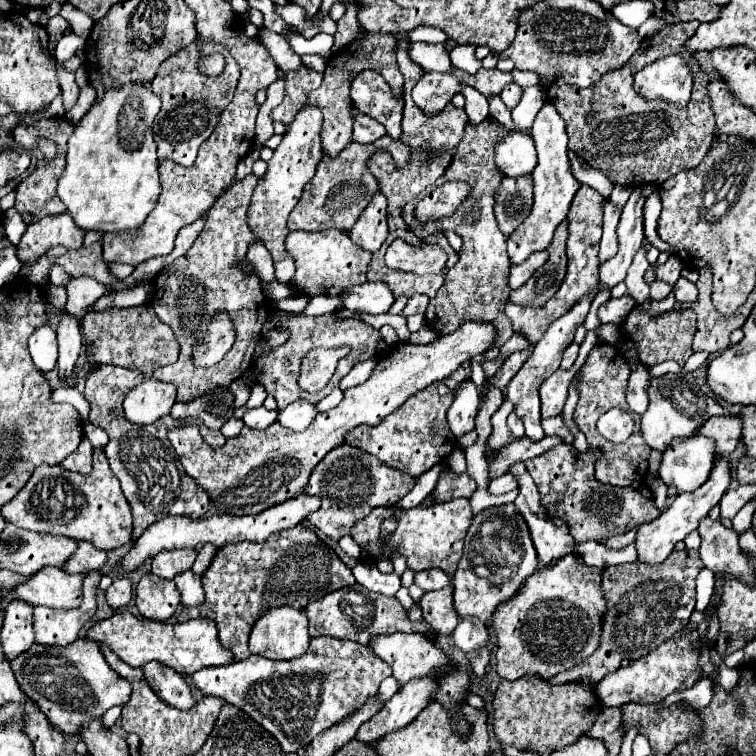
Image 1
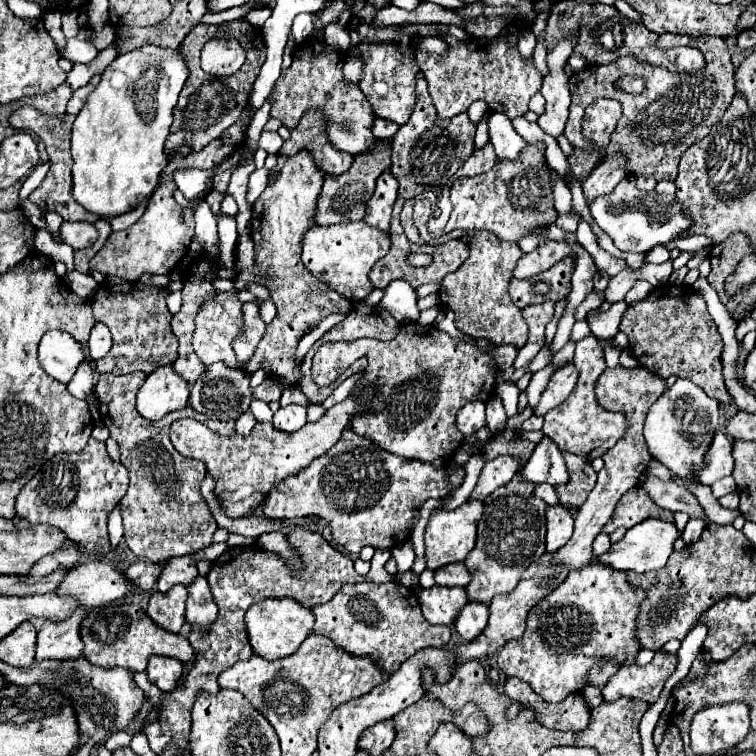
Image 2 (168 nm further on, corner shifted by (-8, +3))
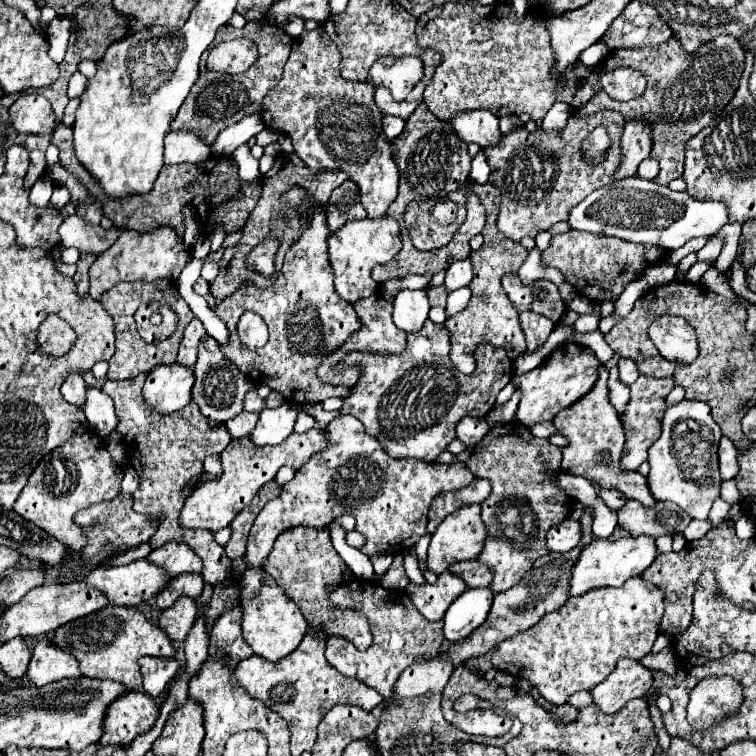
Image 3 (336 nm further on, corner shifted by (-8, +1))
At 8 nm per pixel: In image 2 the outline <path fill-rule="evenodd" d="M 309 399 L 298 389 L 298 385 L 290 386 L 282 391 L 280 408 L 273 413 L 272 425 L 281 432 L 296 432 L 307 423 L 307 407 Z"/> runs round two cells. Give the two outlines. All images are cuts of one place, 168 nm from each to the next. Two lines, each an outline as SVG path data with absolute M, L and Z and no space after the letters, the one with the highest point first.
M293 385L282 391L280 407L288 406L288 404L299 404L299 406L309 407L310 401L303 395L303 391L298 389L298 385Z
M288 404L280 407L277 412L273 413L272 425L276 430L281 432L296 432L307 423L307 407L299 404Z

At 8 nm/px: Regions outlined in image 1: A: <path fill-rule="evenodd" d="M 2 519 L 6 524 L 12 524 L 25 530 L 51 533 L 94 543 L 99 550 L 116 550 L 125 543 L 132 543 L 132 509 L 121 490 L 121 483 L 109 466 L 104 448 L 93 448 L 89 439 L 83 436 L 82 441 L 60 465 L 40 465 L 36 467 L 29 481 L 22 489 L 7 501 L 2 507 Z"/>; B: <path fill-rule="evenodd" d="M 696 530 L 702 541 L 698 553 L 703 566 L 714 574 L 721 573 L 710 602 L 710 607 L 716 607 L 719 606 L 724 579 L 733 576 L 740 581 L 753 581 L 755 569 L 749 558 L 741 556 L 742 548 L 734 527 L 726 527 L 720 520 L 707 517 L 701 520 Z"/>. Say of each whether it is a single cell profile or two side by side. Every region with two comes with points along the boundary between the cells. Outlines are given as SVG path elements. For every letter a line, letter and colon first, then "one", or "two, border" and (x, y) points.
A: two, border (93, 448), (91, 470), (87, 474), (59, 467)
B: one

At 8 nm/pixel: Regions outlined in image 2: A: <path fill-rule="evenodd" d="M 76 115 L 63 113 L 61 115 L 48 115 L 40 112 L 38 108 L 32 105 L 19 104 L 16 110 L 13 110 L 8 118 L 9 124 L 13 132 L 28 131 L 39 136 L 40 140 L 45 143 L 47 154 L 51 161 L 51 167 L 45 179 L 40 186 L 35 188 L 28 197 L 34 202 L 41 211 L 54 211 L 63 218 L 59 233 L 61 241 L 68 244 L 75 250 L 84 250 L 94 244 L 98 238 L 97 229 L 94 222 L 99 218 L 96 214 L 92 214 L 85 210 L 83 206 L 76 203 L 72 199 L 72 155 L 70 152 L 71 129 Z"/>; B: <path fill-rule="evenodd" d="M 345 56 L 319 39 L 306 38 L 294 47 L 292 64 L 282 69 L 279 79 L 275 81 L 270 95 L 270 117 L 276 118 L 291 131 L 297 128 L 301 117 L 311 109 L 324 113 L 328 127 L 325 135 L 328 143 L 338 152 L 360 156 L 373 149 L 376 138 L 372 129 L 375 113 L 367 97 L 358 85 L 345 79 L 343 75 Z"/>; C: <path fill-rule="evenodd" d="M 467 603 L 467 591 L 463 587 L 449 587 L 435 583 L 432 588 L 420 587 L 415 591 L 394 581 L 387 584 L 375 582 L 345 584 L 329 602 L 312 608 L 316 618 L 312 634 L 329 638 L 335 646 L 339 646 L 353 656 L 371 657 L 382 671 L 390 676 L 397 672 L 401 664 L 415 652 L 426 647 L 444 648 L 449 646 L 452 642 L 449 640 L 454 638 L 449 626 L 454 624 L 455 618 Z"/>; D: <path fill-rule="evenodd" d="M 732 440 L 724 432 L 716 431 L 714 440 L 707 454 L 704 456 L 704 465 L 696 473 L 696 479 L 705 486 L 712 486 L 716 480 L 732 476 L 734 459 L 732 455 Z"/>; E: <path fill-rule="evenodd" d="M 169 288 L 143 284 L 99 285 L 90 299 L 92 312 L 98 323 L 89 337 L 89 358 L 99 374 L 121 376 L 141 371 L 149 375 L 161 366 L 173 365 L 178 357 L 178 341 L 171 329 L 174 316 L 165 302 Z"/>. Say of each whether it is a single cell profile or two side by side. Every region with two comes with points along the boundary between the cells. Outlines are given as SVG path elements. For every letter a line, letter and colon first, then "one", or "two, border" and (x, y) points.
A: two, border (64, 221), (80, 220), (93, 223)
B: one
C: two, border (417, 591), (418, 606), (422, 615), (433, 624), (445, 624), (448, 626)
D: one
E: two, border (98, 323), (101, 322), (108, 328), (111, 336), (111, 345), (106, 353), (93, 364)

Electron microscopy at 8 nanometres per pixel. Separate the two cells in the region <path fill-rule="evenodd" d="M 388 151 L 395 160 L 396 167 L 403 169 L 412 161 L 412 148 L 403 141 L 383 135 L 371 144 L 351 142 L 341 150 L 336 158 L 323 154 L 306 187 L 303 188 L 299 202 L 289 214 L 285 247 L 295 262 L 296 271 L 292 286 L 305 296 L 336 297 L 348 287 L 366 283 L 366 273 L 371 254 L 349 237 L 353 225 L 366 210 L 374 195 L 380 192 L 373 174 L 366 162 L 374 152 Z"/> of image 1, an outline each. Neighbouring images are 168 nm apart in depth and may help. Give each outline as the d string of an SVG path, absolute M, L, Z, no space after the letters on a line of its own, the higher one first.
M386 134L371 144L351 142L341 150L336 158L332 158L329 154L323 154L316 166L315 175L303 188L299 202L295 204L295 208L289 214L288 231L312 232L325 229L351 231L363 210L366 210L367 204L377 192L380 192L376 179L366 166L370 156L379 150L388 151L399 169L408 167L412 161L412 148L403 141L392 139Z
M339 229L289 232L285 247L295 262L292 286L305 296L336 297L348 287L366 283L371 254L351 241L348 232Z

